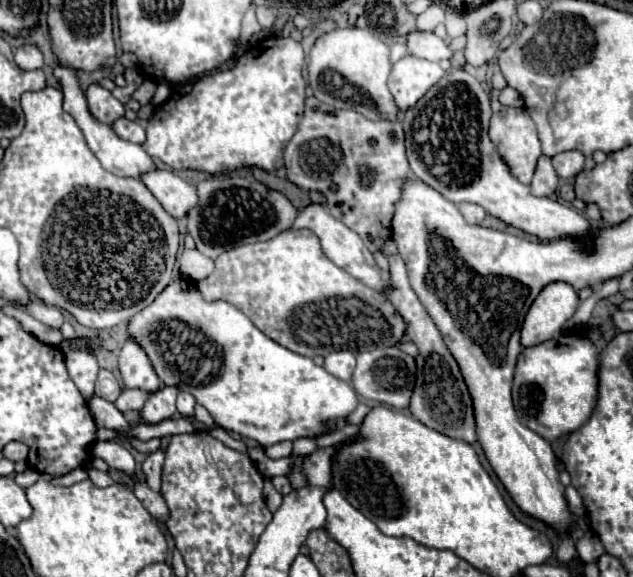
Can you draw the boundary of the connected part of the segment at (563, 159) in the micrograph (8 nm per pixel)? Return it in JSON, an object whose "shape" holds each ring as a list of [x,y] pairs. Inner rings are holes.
{"shape":[[[576,150],[560,152],[560,154],[552,156],[552,164],[560,178],[574,178],[584,168],[584,154],[576,152]]]}

